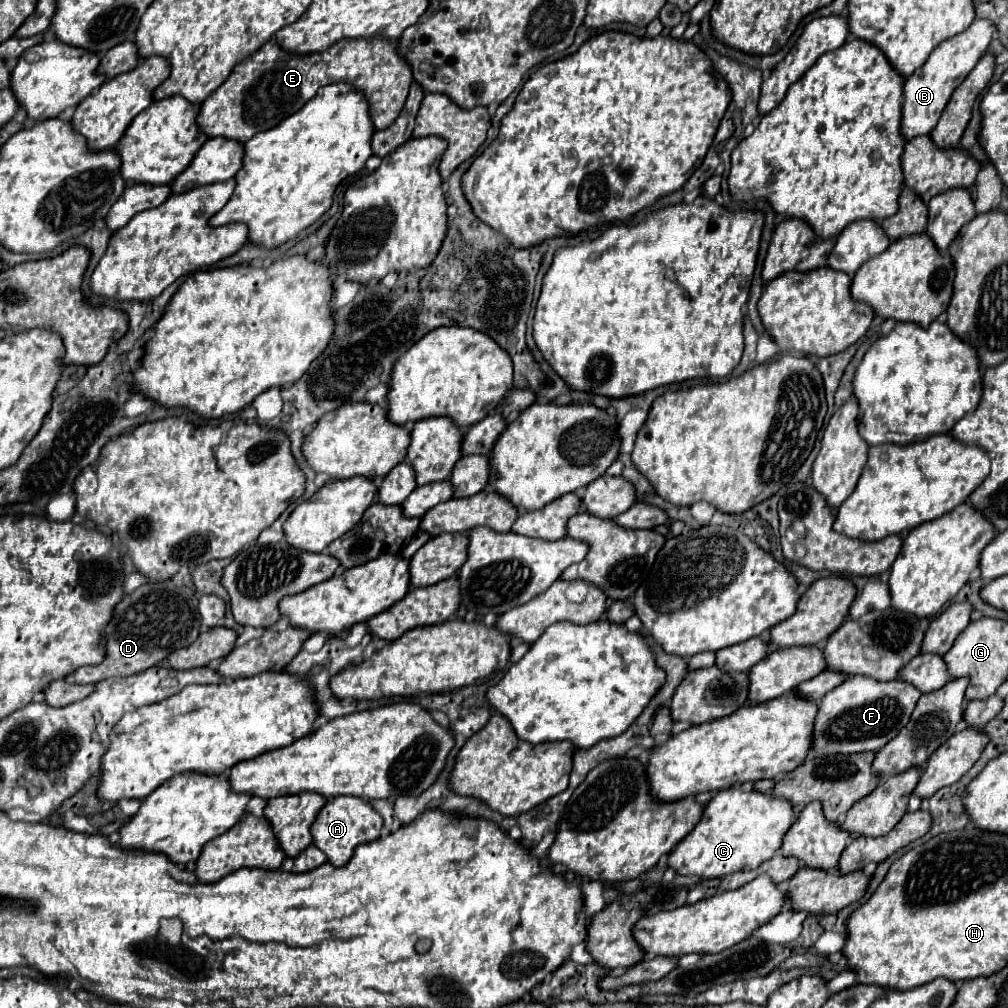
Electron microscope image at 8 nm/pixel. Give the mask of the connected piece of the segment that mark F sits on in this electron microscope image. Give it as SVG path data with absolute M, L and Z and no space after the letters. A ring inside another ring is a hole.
M846 678L838 688L828 692L818 702L818 716L814 726L812 754L836 754L836 752L866 752L880 750L898 730L902 730L912 716L912 710L922 694L902 680L876 682L872 678ZM898 720L898 730L896 730Z

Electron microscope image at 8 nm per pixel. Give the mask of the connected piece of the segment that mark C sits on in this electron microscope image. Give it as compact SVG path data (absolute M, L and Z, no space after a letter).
M728 788L714 794L714 798L706 804L704 814L696 828L670 852L670 868L674 868L680 876L700 876L702 880L708 878L724 878L732 872L740 870L752 870L758 868L762 862L770 860L782 846L784 834L790 830L792 822L796 820L794 806L778 796L762 794L756 790L742 790L742 788Z

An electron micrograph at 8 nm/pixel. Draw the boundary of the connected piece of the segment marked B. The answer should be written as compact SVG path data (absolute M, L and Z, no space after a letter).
M976 18L968 30L962 34L956 34L954 38L948 38L948 42L942 42L928 58L928 62L912 74L912 78L906 78L904 84L904 110L902 110L902 134L906 140L912 140L916 136L930 134L934 126L938 124L952 92L956 86L964 82L964 78L970 74L970 70L978 64L982 54L986 52L992 36L996 32L996 26L988 18Z

